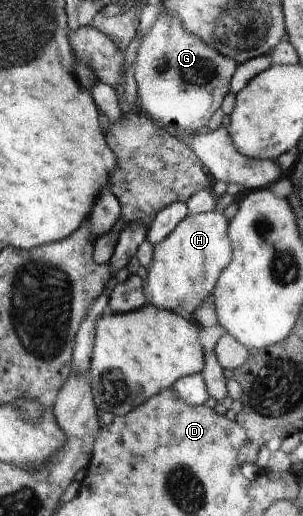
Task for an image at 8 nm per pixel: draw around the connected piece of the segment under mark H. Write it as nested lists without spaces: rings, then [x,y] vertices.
[[[212,210],[188,214],[167,235],[154,246],[149,273],[143,280],[143,293],[147,304],[171,313],[185,309],[195,313],[203,299],[212,293],[223,269],[231,262],[233,249],[227,237],[228,220],[223,212]]]

